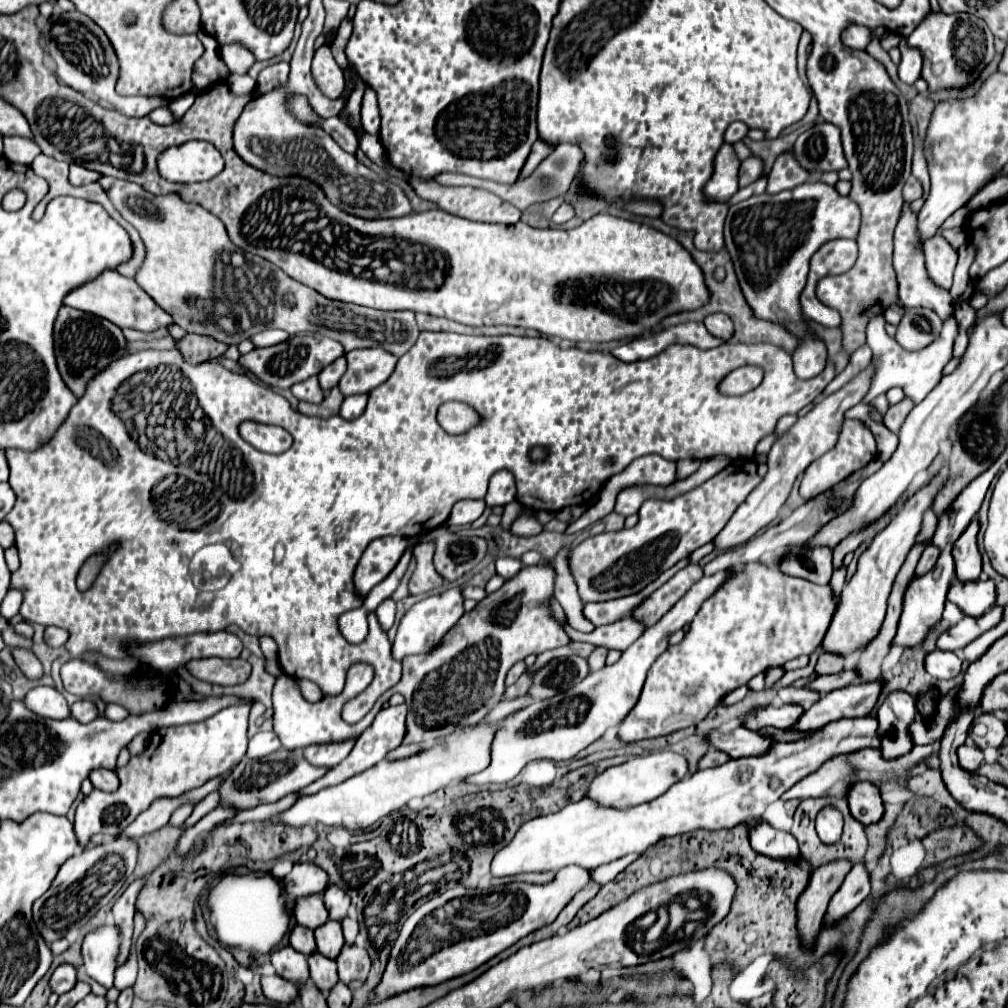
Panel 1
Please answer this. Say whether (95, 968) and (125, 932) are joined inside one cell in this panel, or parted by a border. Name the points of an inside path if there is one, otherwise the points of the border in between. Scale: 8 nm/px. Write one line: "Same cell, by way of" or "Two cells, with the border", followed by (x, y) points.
Two cells, with the border (111, 922), (119, 929), (121, 939), (119, 953), (116, 957), (117, 967)

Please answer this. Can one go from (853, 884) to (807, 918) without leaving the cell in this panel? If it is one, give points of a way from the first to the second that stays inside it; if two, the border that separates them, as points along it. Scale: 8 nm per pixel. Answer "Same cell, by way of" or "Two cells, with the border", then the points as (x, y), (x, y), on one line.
Two cells, with the border (823, 924), (829, 902), (836, 894), (836, 891), (842, 886), (846, 875), (852, 870), (853, 864)

